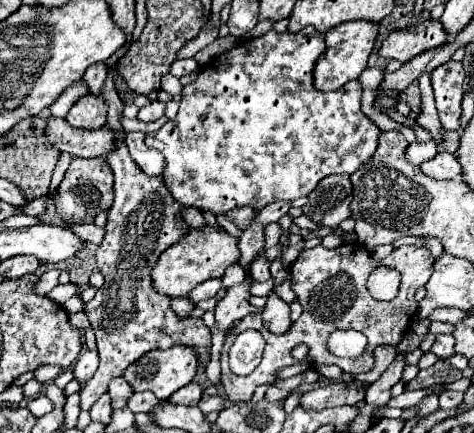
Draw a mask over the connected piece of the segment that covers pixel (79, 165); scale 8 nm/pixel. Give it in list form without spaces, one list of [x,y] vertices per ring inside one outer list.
[[[102,157],[94,159],[72,159],[64,181],[58,187],[54,197],[56,215],[64,223],[92,223],[100,211],[108,211],[114,203],[114,189],[112,189],[112,169]]]

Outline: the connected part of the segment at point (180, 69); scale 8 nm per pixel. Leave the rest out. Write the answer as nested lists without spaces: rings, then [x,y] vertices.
[[[188,57],[188,59],[176,59],[170,65],[170,73],[174,77],[182,77],[182,75],[188,75],[188,73],[194,73],[194,71],[198,71],[198,63],[192,57]]]

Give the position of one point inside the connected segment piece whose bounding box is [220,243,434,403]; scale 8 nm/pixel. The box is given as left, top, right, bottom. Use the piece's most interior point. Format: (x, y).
(330, 284)

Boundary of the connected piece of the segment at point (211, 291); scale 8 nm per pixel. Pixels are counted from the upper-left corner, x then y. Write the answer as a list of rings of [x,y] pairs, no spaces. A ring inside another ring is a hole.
[[[210,279],[210,281],[204,281],[204,283],[200,283],[198,287],[194,287],[190,293],[188,293],[188,299],[196,305],[198,301],[202,301],[202,299],[208,299],[208,297],[214,297],[216,293],[218,293],[218,289],[222,287],[222,283],[220,283],[220,279]]]

